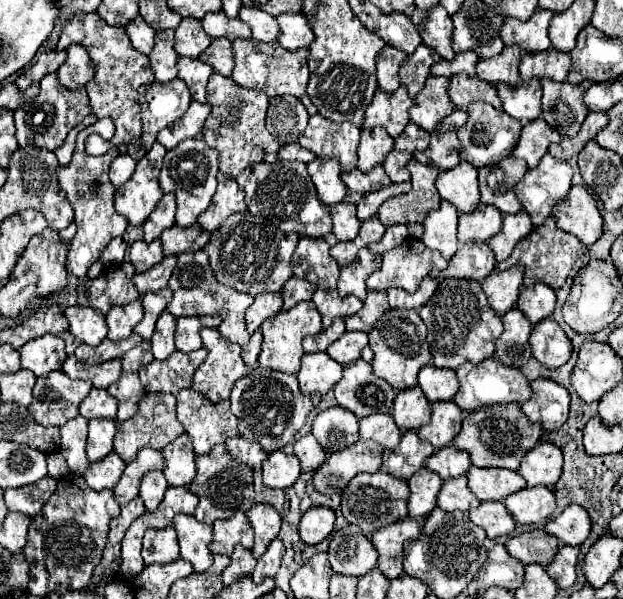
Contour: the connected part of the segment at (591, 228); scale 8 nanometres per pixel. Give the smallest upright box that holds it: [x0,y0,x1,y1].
[553,185,603,247]

